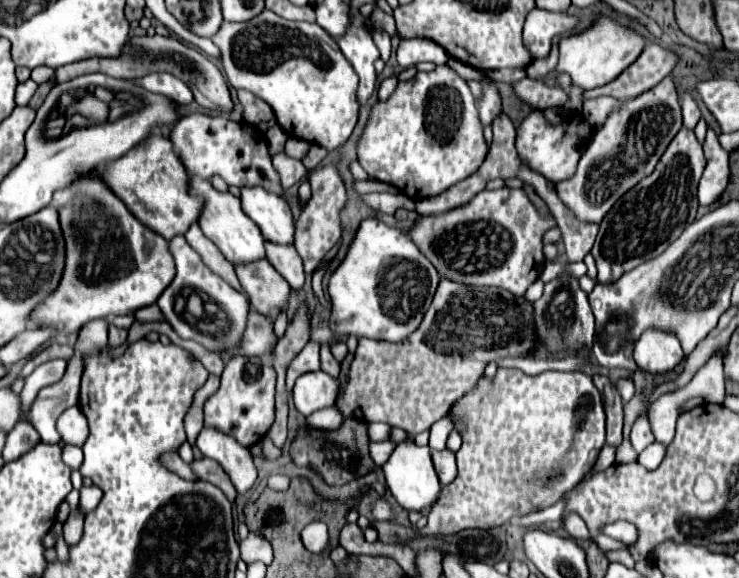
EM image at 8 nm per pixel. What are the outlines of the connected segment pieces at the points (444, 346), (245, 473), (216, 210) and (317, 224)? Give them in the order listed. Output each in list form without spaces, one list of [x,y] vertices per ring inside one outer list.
[[[442,279],[430,309],[418,325],[418,331],[414,331],[406,343],[382,343],[366,337],[358,339],[358,349],[350,365],[348,385],[336,405],[342,409],[346,419],[356,417],[388,423],[390,427],[400,427],[410,435],[418,435],[414,441],[418,445],[426,445],[428,431],[424,429],[430,429],[432,423],[442,419],[450,405],[476,385],[478,377],[484,373],[486,363],[500,357],[522,357],[522,353],[532,349],[532,339],[532,303],[498,287],[470,287]]]
[[[202,429],[196,437],[196,447],[202,451],[204,457],[216,459],[224,467],[240,495],[256,483],[258,473],[252,453],[250,449],[242,447],[236,439],[216,429]]]
[[[190,177],[190,195],[198,195],[198,197],[204,199],[204,207],[202,207],[202,215],[198,217],[198,225],[200,225],[202,233],[222,251],[222,255],[230,263],[250,263],[250,261],[266,257],[266,253],[264,253],[264,235],[242,213],[238,197],[234,197],[230,191],[222,193],[218,189],[214,189],[210,181],[194,179],[194,177]]]
[[[328,165],[322,171],[316,171],[310,177],[310,185],[312,185],[312,197],[306,203],[306,207],[300,211],[300,217],[296,221],[296,233],[294,233],[294,241],[296,241],[294,245],[304,261],[306,273],[312,273],[316,269],[316,265],[320,263],[320,259],[338,243],[338,239],[340,239],[338,213],[346,205],[346,187],[344,187],[342,179],[338,177],[334,165]]]

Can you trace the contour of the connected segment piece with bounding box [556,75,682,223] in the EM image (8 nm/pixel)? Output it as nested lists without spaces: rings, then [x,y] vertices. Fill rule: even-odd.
[[[672,75],[662,79],[650,91],[638,95],[636,99],[624,101],[620,111],[608,115],[606,123],[598,129],[594,141],[588,145],[586,153],[578,163],[578,171],[572,179],[556,183],[558,197],[574,217],[582,223],[600,223],[604,215],[612,209],[616,199],[620,199],[628,189],[632,189],[640,179],[648,177],[668,143],[682,127],[680,99]]]

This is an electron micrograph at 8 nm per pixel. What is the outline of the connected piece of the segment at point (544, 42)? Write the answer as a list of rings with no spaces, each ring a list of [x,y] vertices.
[[[534,7],[524,23],[524,43],[534,59],[542,59],[550,51],[554,35],[566,35],[576,27],[578,19],[566,13],[554,13]]]

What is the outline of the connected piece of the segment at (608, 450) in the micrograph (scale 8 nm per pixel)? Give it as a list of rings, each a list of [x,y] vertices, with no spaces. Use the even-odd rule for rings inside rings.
[[[604,445],[602,447],[602,451],[600,451],[600,455],[598,455],[598,459],[596,459],[596,465],[584,475],[584,479],[582,481],[586,481],[590,475],[596,475],[598,471],[604,471],[608,465],[612,465],[614,463],[614,447],[610,447],[610,445]]]

